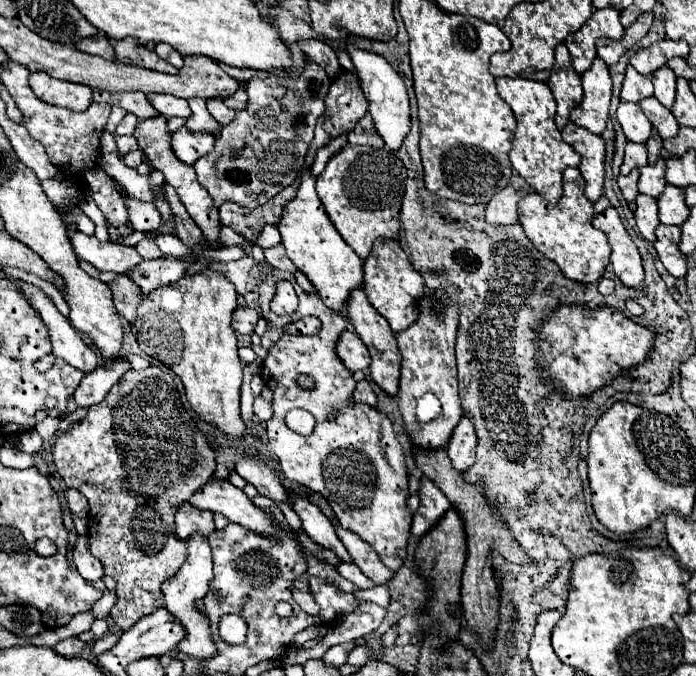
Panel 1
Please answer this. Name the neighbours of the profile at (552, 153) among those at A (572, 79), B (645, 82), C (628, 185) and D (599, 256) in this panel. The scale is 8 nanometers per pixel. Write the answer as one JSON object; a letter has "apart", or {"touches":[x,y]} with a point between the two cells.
{"A":{"touches":[556,106]},"B":"apart","C":"apart","D":{"touches":[561,186]}}

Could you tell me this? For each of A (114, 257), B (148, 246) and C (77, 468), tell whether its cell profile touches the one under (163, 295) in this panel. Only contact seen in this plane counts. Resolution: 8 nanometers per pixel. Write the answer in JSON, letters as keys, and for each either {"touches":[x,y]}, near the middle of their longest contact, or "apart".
{"A":"apart","B":"apart","C":{"touches":[168,367]}}

